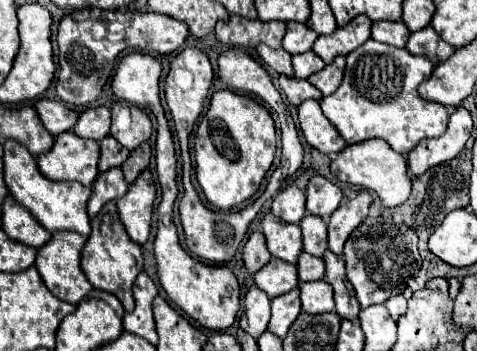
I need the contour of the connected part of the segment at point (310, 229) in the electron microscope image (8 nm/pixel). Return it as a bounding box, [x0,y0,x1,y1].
[300,215,328,257]

